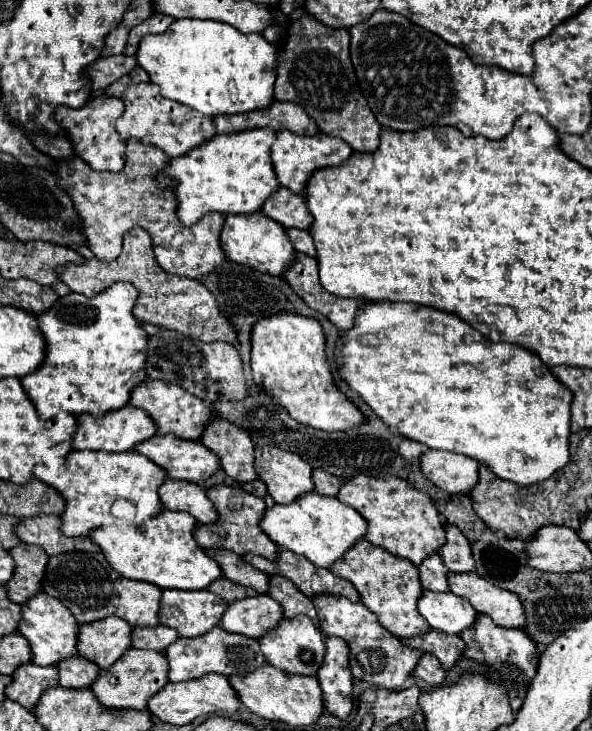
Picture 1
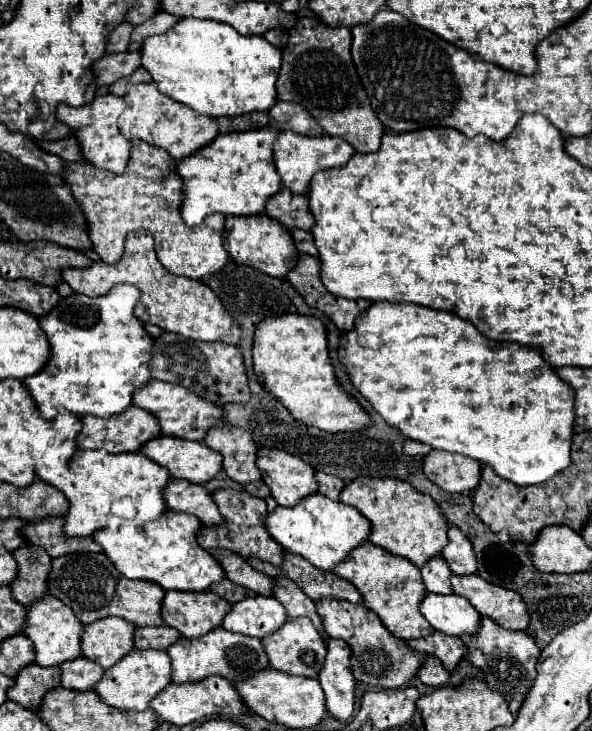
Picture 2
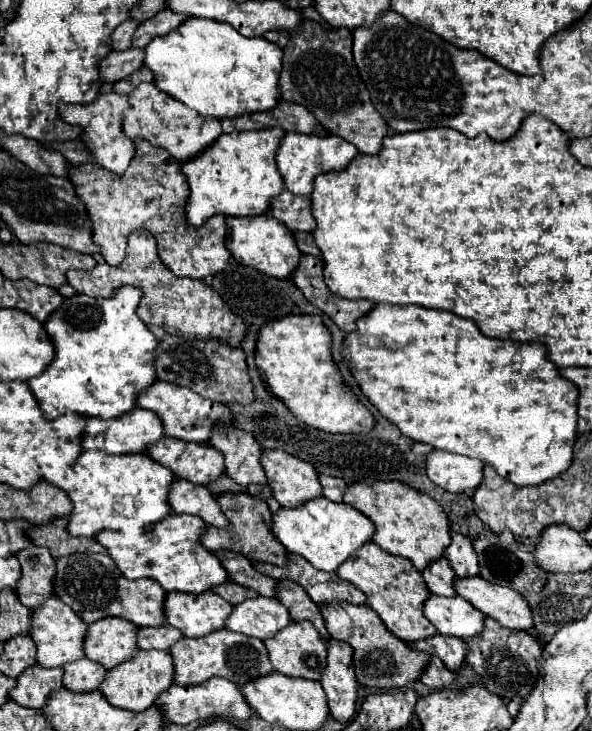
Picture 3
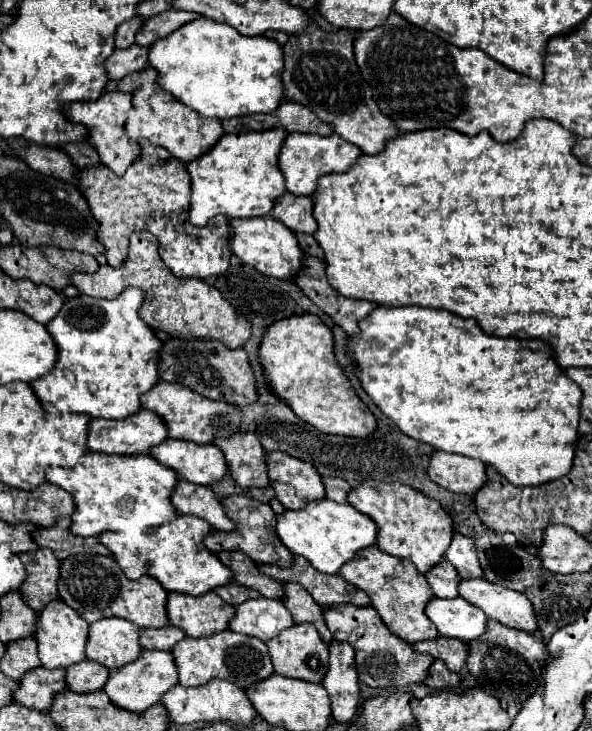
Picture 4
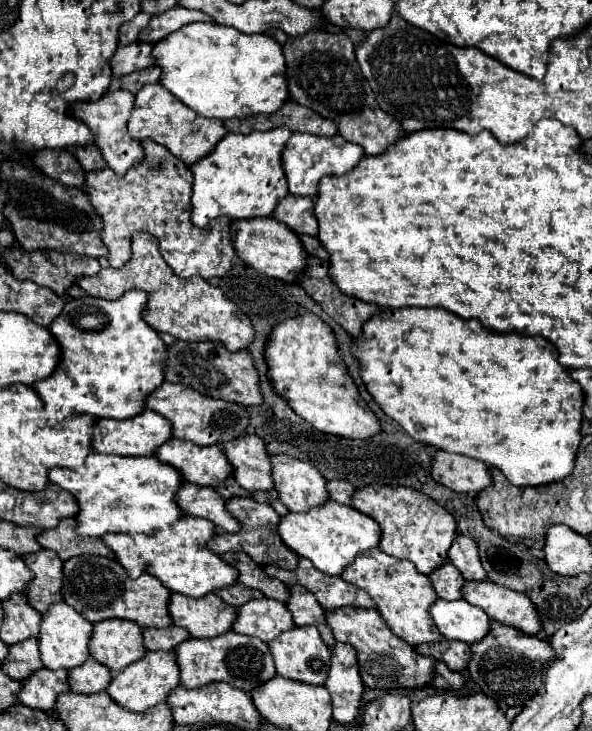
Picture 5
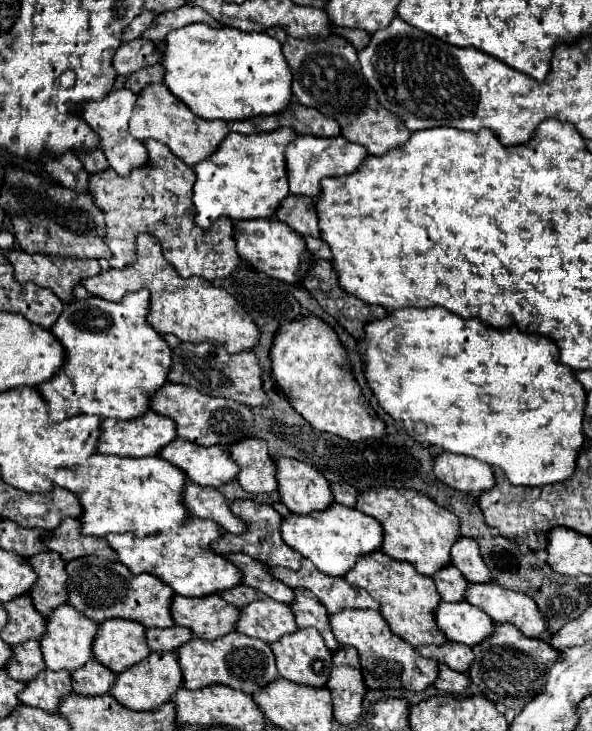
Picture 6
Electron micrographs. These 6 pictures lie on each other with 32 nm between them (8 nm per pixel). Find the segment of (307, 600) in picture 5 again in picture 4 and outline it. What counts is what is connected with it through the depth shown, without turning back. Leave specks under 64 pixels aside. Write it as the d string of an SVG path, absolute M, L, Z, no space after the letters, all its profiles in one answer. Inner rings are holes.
M288 582L284 584L284 604L286 608L290 610L292 618L296 624L304 624L304 622L310 622L316 626L316 630L320 632L322 640L326 644L330 644L334 638L332 638L332 632L328 630L326 622L324 622L324 614L322 614L322 606L316 604L316 600L296 582Z

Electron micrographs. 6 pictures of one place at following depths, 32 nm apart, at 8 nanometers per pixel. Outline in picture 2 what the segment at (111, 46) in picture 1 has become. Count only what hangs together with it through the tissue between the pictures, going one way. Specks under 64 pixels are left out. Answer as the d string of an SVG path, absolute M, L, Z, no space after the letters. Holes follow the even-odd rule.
M124 22L124 24L120 24L114 32L112 32L112 36L110 36L110 42L108 42L108 54L112 54L112 52L124 52L124 50L128 50L128 44L130 44L130 34L132 34L132 30L134 30L134 26L130 24L130 22Z

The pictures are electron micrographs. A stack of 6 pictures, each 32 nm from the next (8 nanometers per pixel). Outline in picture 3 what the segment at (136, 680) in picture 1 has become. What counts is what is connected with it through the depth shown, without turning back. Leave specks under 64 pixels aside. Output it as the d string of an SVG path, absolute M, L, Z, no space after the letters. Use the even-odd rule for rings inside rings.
M138 650L132 660L120 664L120 668L108 670L104 684L100 684L100 692L116 708L124 708L124 710L132 710L132 712L144 712L172 684L174 684L172 656L168 652L160 652L160 650Z

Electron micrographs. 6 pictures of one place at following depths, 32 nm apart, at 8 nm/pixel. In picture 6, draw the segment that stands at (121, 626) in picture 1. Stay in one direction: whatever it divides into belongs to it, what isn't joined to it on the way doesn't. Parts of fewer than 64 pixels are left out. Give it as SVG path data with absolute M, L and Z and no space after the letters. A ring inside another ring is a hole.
M108 620L100 624L98 636L94 640L94 658L120 674L132 664L144 660L150 654L146 642L146 628L134 620Z

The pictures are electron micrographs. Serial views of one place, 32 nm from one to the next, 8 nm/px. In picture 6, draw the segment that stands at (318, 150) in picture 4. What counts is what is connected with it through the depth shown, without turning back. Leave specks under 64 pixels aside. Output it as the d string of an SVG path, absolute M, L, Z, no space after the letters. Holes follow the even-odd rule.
M296 136L294 146L288 152L288 182L290 182L290 192L292 194L304 194L310 198L320 196L320 182L322 178L338 178L338 176L348 176L354 172L364 160L368 152L354 142L348 142L344 136L334 136L334 138L318 138L318 136Z

